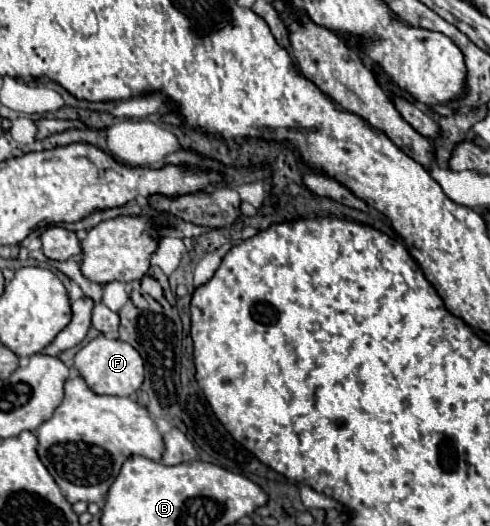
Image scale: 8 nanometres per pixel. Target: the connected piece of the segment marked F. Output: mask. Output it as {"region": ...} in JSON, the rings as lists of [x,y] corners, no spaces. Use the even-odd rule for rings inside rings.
{"region":[[[104,335],[92,339],[74,357],[74,367],[80,371],[84,381],[94,393],[100,395],[134,395],[144,383],[144,361],[140,353],[124,341],[108,339]]]}

